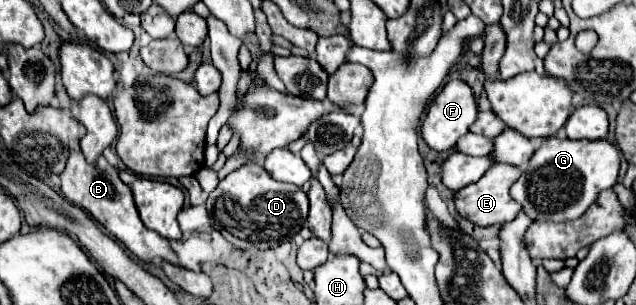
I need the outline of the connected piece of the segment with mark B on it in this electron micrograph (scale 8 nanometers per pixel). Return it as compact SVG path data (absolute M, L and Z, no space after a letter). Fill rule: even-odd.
M72 150L70 158L68 158L68 164L66 164L64 172L60 174L60 190L62 190L66 200L70 200L72 204L76 204L76 206L84 208L86 212L90 212L92 218L98 224L102 224L114 238L118 238L140 260L144 260L144 262L168 260L172 264L178 264L178 258L172 252L168 240L162 238L158 232L148 230L142 224L142 220L138 216L138 210L134 206L130 188L120 180L118 168L110 166L104 156L100 156L96 160L96 164L90 164L90 162L84 160L80 150Z

